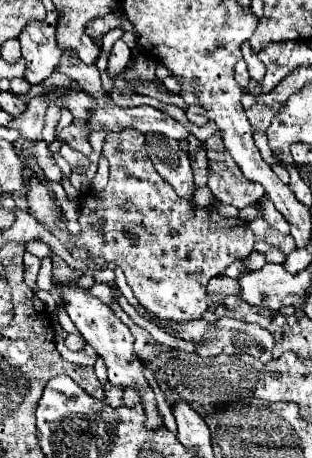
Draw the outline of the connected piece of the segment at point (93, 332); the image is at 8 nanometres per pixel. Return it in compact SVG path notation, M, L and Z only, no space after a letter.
M54 277L54 283L58 285L58 289L62 291L62 299L66 301L66 313L70 315L70 319L74 321L76 329L82 333L82 337L94 347L94 351L98 353L98 357L104 359L106 369L108 369L108 381L112 385L120 385L120 387L134 387L138 391L144 391L142 397L142 405L146 411L146 427L150 431L156 431L160 427L164 427L164 417L158 413L158 405L156 405L156 397L154 391L148 383L148 379L144 377L144 367L138 361L136 353L134 353L134 335L130 333L130 329L112 313L112 309L98 301L96 297L88 295L86 289L78 287L78 281L60 281L58 277Z

